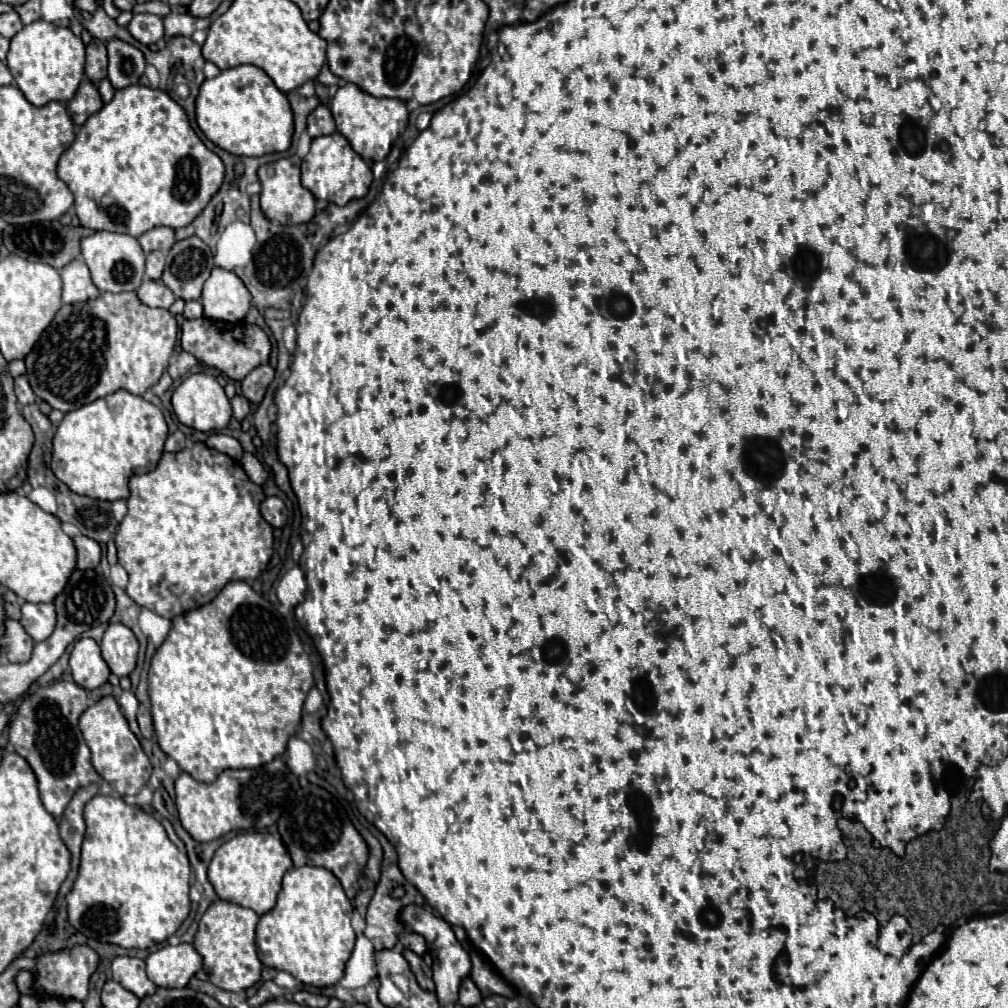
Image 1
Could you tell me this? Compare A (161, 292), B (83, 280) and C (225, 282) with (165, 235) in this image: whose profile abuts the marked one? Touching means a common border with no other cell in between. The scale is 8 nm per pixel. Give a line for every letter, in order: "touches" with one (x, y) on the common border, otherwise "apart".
A: apart
B: apart
C: apart

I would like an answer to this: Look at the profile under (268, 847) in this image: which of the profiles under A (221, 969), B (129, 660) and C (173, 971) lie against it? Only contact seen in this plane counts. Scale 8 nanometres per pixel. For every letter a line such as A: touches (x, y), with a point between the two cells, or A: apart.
A: touches (240, 906)
B: apart
C: apart

